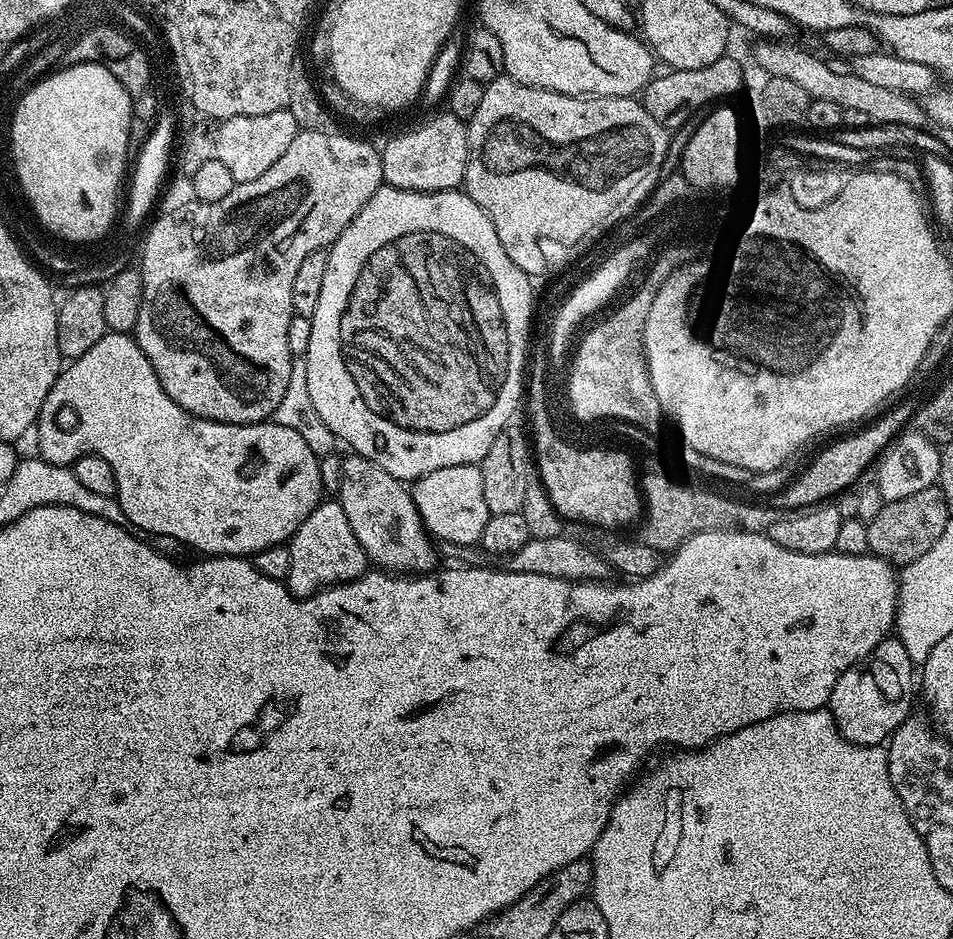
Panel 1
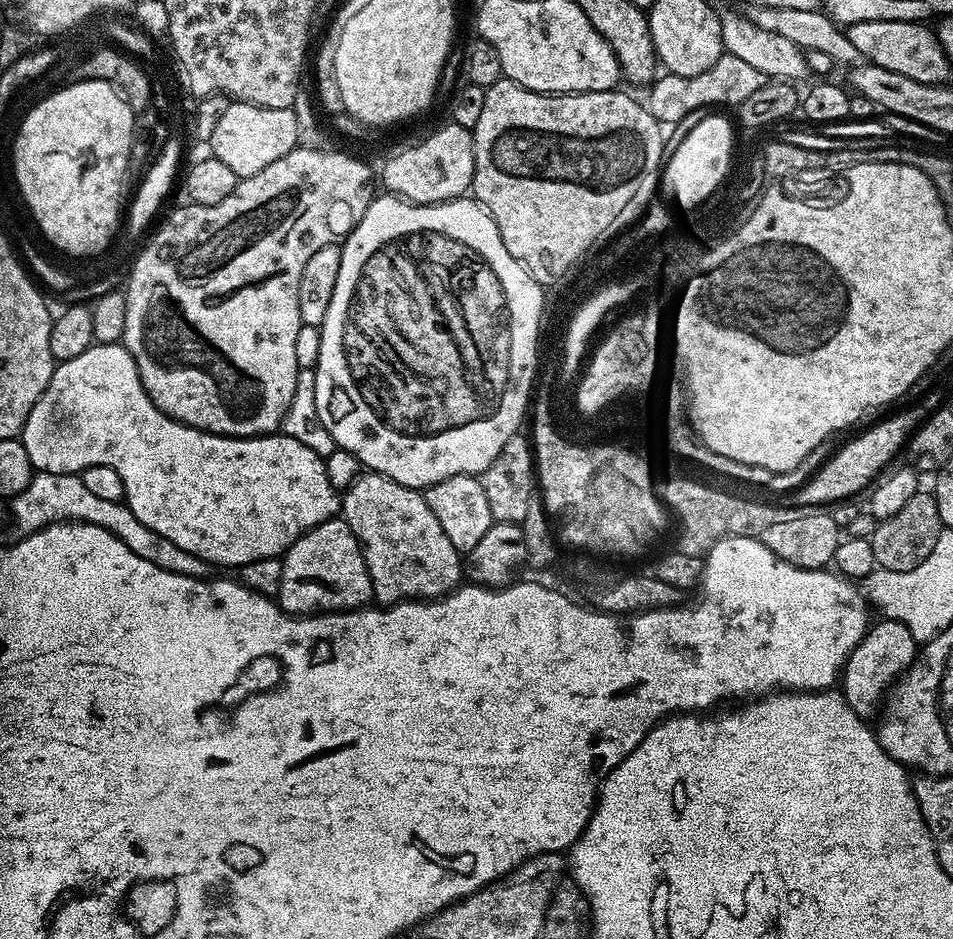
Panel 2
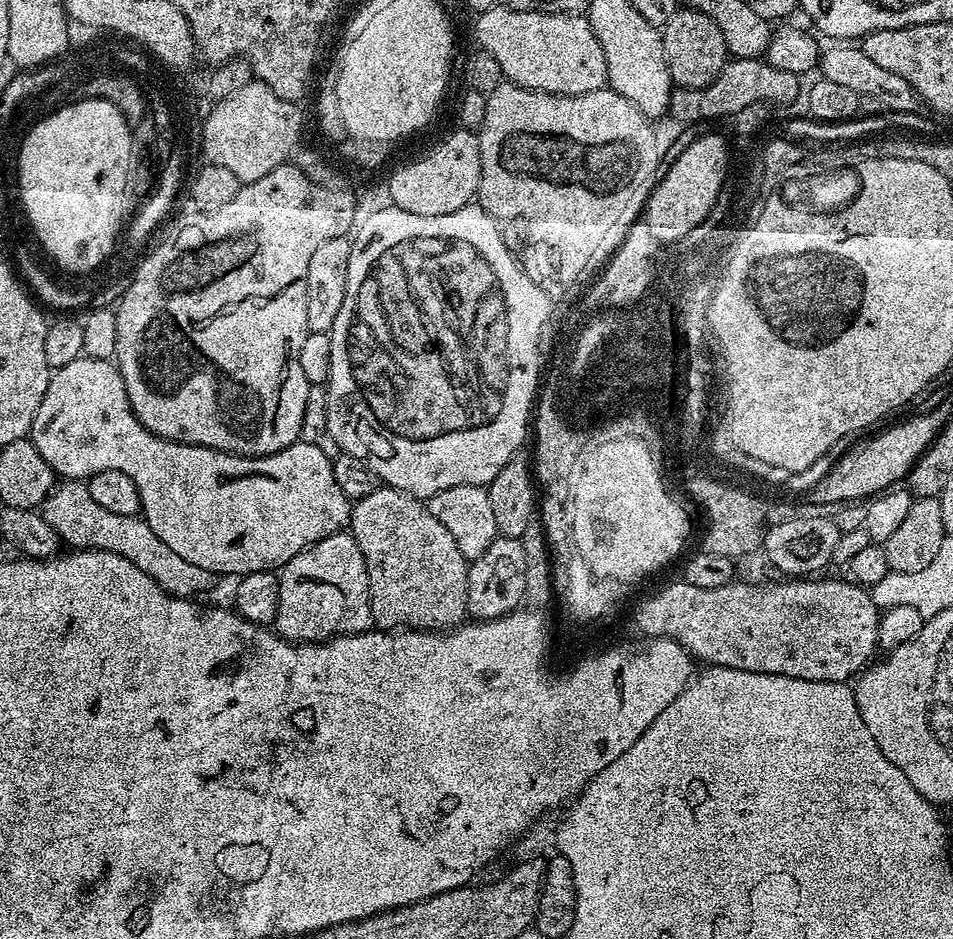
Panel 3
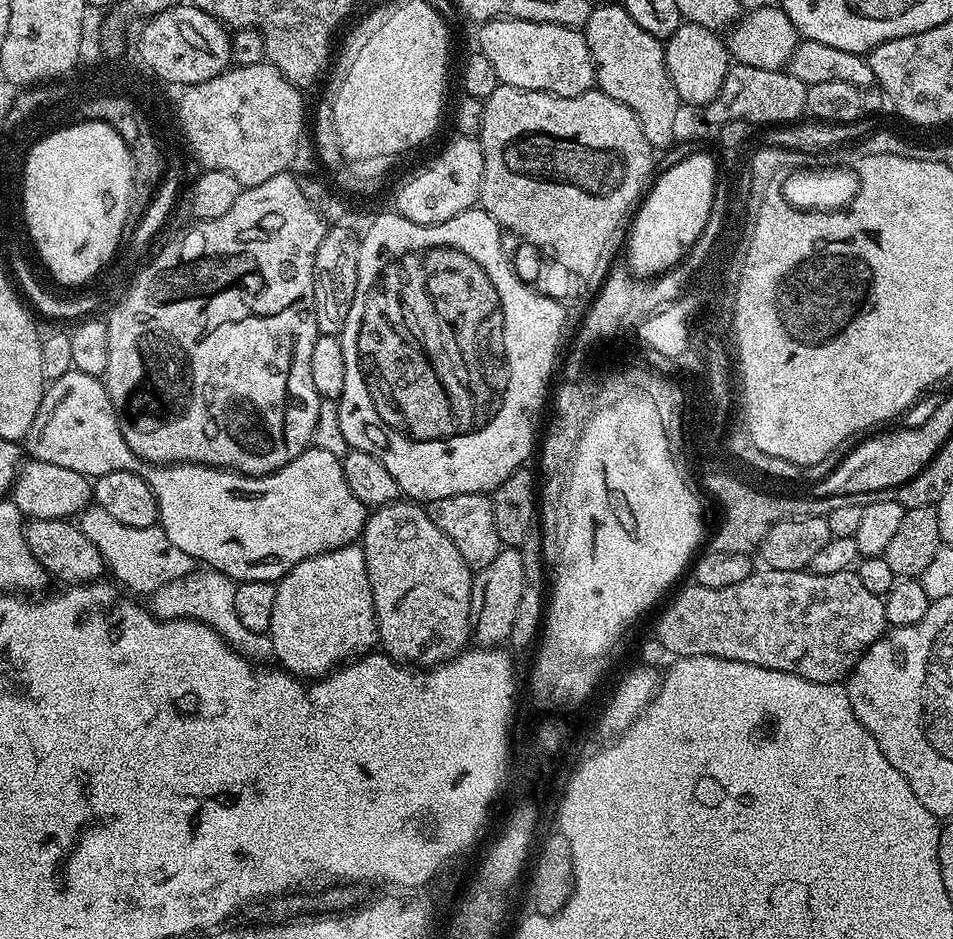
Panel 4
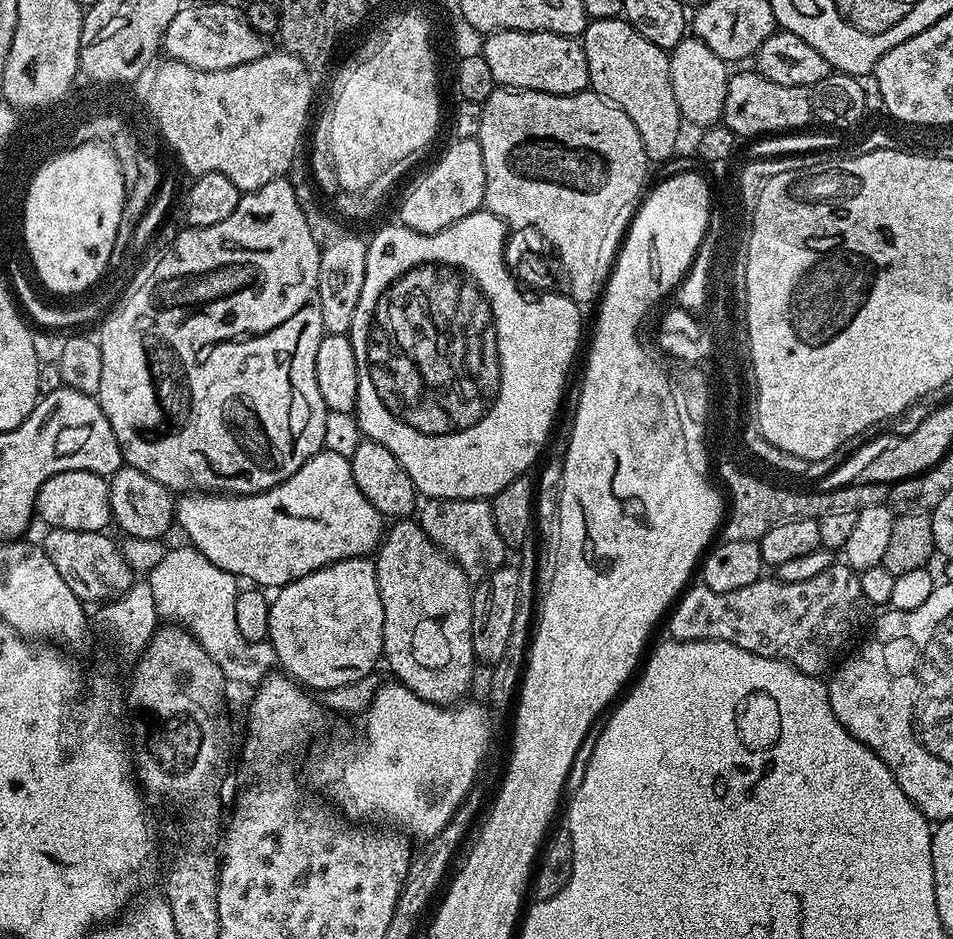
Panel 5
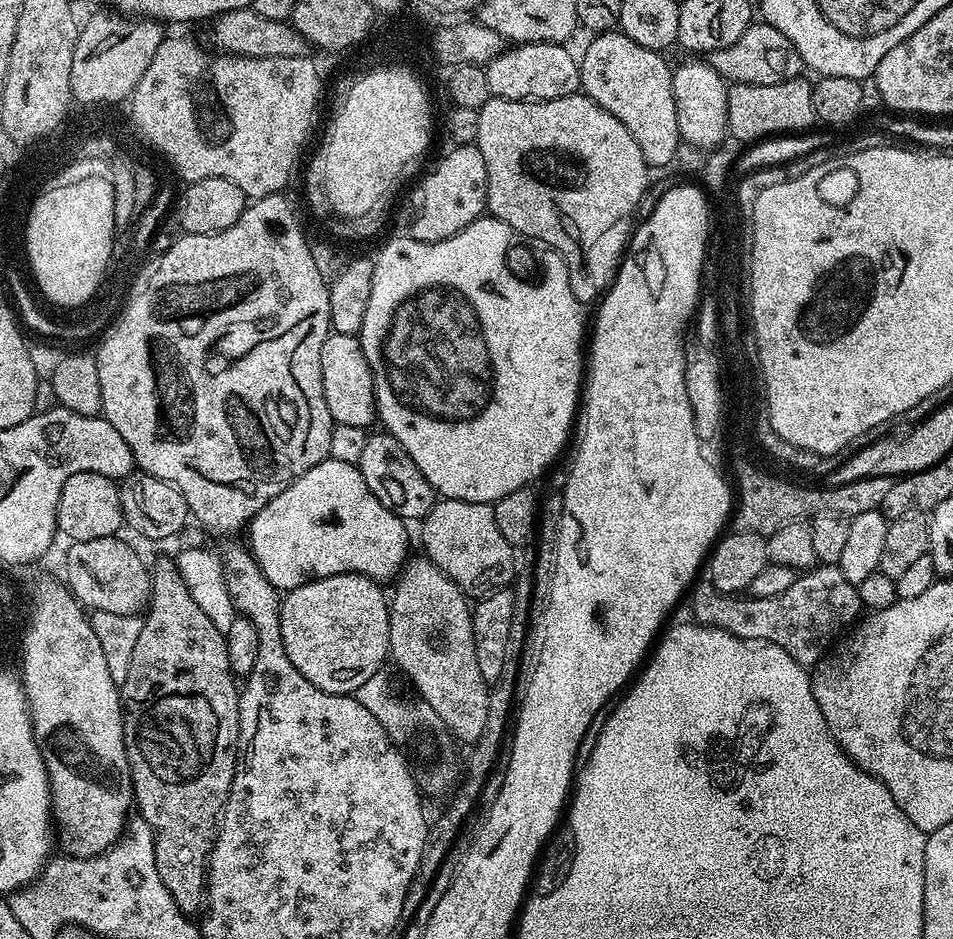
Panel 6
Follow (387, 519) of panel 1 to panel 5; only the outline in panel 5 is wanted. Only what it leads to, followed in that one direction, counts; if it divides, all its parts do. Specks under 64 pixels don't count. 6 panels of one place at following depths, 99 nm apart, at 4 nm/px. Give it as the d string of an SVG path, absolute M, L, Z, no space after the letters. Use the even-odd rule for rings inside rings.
M414 520L395 521L384 534L375 555L376 581L383 608L383 661L388 664L399 683L407 686L431 704L450 706L461 701L474 678L472 646L472 584L468 576L454 563Z

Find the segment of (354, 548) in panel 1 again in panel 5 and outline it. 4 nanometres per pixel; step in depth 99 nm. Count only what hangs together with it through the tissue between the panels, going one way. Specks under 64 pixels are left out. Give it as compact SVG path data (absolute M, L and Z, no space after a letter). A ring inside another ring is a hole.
M355 556L349 560L339 560L333 564L327 564L324 568L319 568L316 572L306 574L294 582L290 582L286 587L279 589L270 600L270 630L268 631L267 641L273 644L273 648L276 651L277 665L297 684L308 690L349 686L350 683L358 682L360 679L366 678L367 675L375 673L378 668L376 663L380 664L384 655L383 608L382 598L379 597L378 582L376 581L375 559L366 556Z

